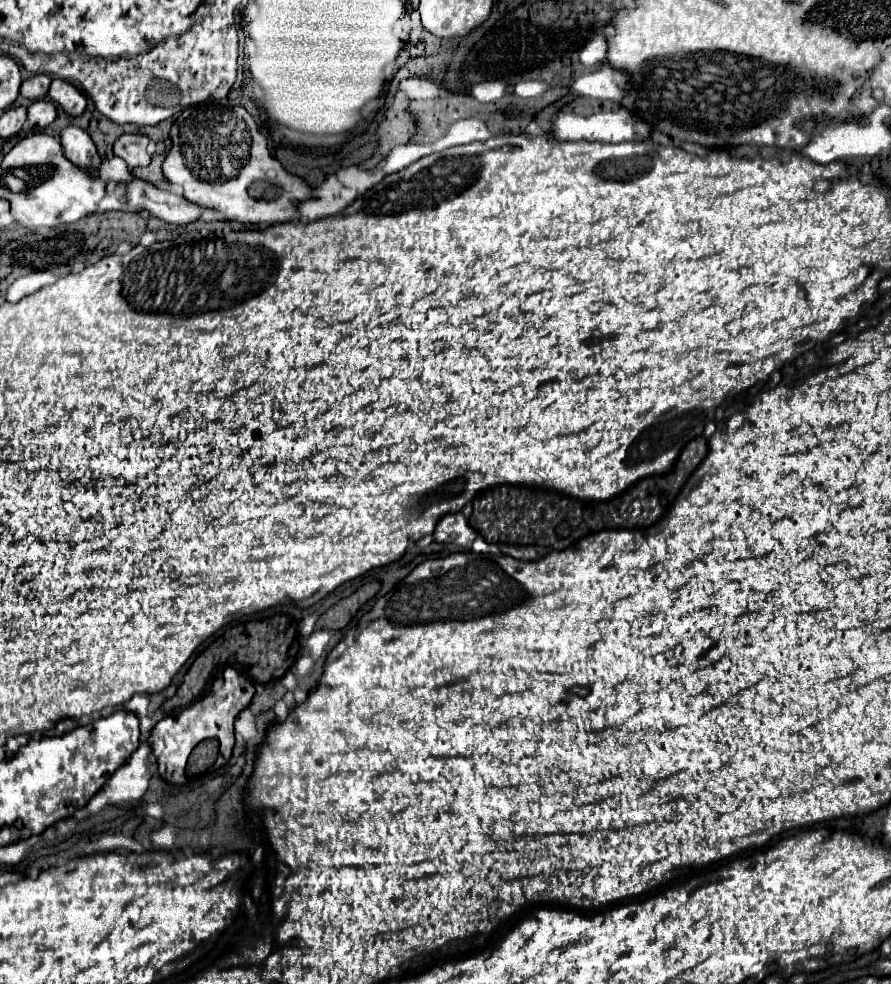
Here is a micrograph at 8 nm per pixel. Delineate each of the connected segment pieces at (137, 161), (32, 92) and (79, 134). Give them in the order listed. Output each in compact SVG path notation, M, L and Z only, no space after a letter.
M121 135L113 145L113 153L125 159L129 167L145 167L151 161L147 153L147 143L149 137L145 135Z
M33 75L29 79L23 81L21 85L21 95L27 97L27 99L43 99L47 97L47 91L49 91L49 85L51 85L51 77L49 75Z
M67 125L65 129L61 129L61 145L65 149L65 155L79 167L95 171L101 165L97 147L85 129Z

